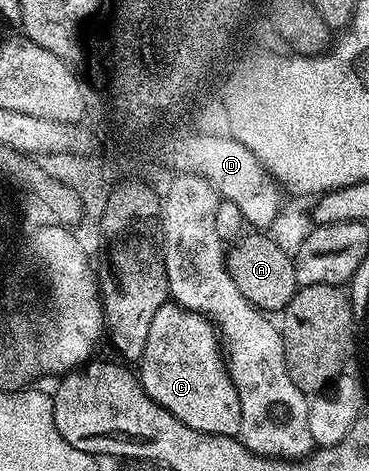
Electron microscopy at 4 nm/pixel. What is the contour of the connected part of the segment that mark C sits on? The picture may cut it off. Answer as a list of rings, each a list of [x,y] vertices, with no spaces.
[[[175,302],[163,304],[150,322],[146,344],[138,361],[140,385],[154,402],[170,410],[191,429],[219,436],[239,435],[241,402],[222,355],[217,329],[207,316]]]

